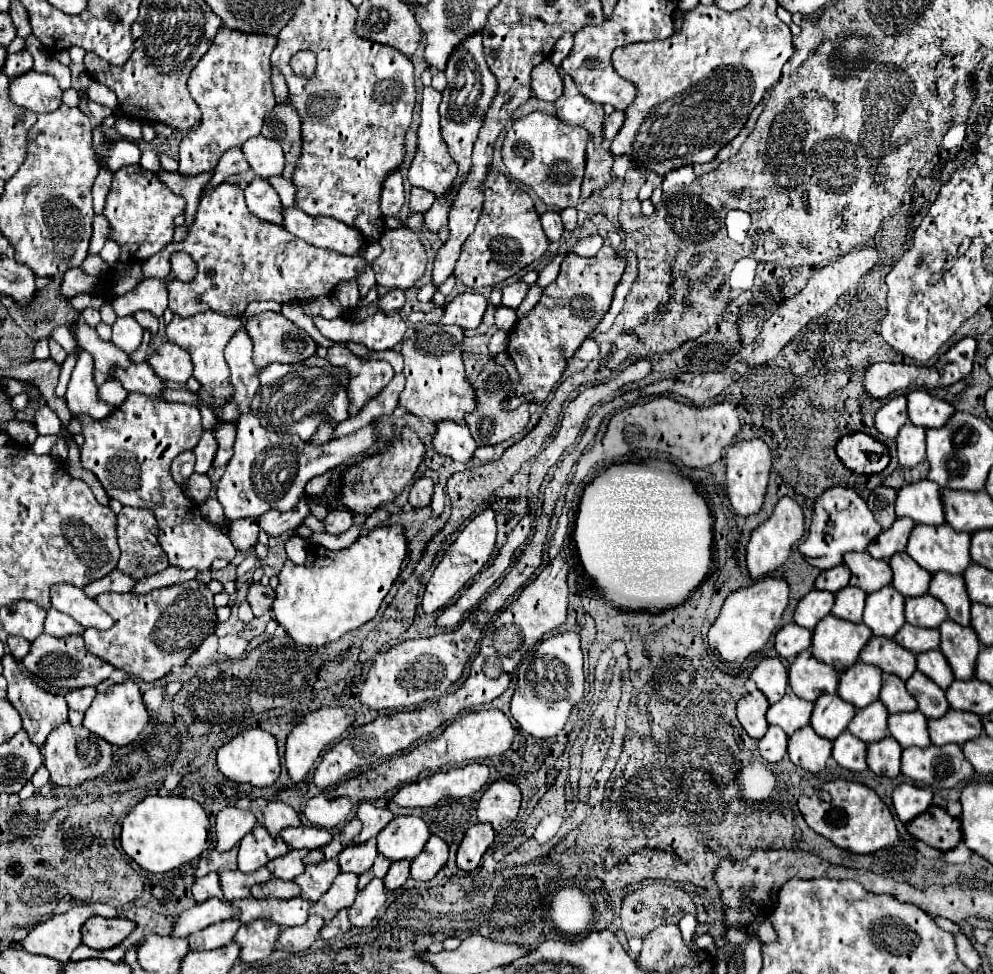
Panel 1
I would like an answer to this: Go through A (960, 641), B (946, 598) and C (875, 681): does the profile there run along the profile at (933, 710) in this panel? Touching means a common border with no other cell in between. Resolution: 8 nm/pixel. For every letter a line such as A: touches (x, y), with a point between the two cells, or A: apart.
A: apart
B: apart
C: apart

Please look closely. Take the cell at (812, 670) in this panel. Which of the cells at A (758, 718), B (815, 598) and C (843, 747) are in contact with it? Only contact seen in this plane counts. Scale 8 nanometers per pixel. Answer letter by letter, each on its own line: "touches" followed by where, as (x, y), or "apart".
A: apart
B: apart
C: apart

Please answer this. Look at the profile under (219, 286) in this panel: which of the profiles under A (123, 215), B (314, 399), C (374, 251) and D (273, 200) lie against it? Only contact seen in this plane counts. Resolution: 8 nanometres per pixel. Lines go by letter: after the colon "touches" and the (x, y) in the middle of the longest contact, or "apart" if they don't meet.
A: touches (158, 251)
B: apart
C: touches (362, 258)
D: touches (255, 214)

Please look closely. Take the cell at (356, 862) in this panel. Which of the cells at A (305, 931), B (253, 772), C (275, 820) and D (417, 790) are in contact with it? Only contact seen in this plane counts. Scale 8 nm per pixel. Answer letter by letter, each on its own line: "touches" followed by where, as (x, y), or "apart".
A: apart
B: apart
C: apart
D: apart

